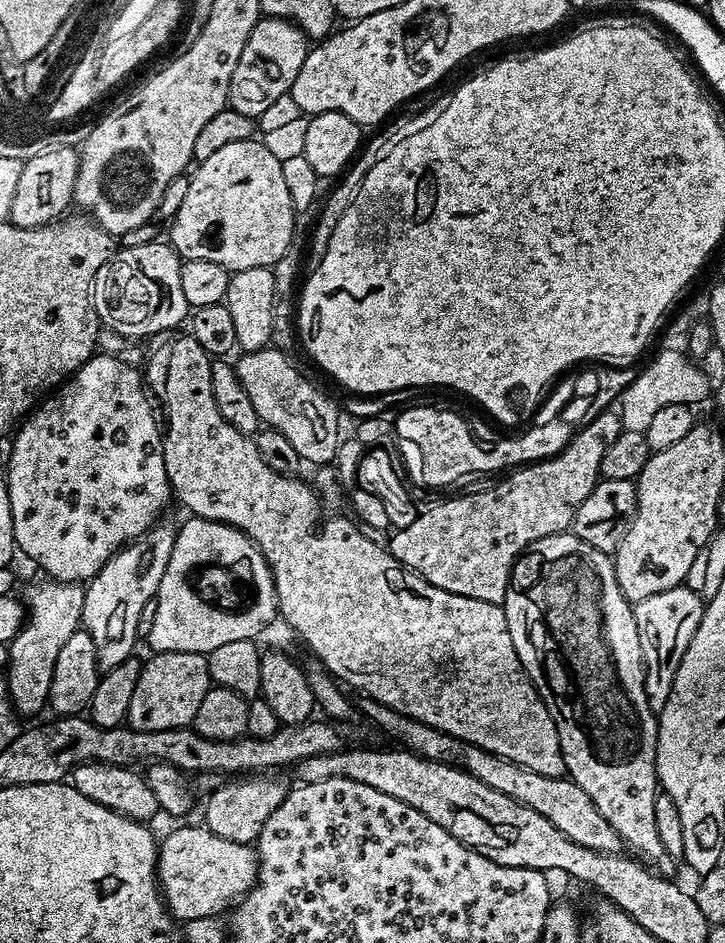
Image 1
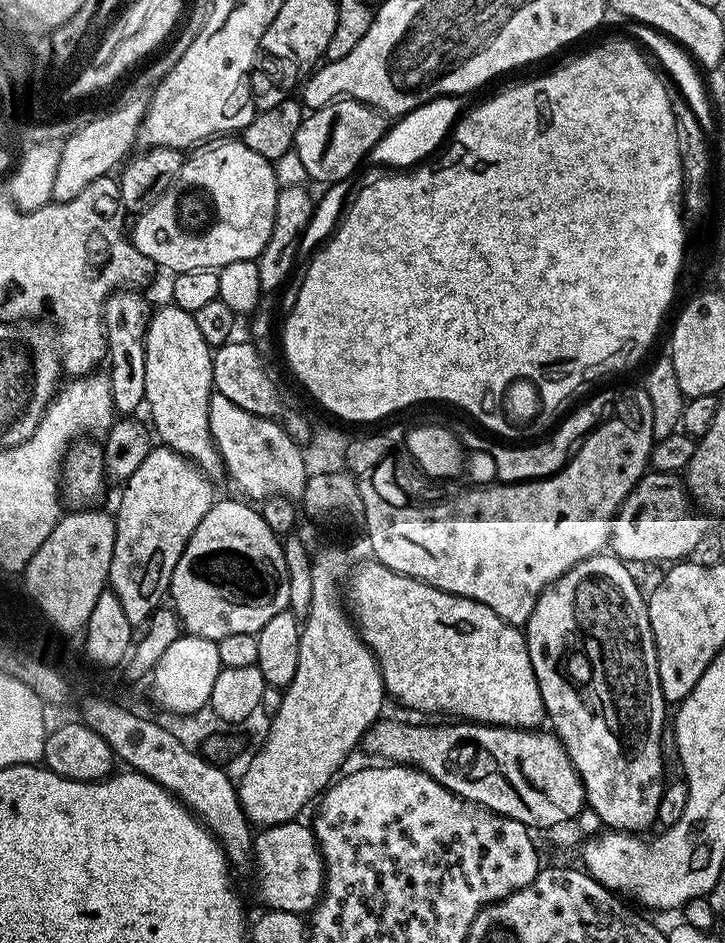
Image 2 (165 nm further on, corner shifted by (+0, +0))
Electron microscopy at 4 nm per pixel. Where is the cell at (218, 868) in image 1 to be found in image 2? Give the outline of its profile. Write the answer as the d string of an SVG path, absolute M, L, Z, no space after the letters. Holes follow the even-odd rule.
M307 823L274 824L254 836L254 879L269 909L311 913L324 890L324 858Z

